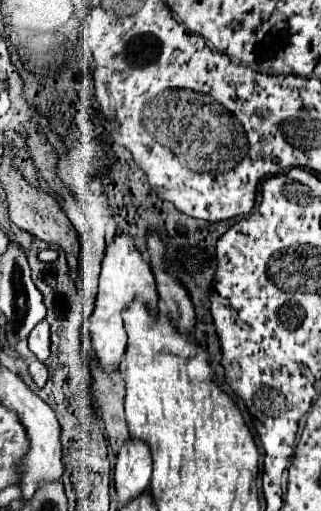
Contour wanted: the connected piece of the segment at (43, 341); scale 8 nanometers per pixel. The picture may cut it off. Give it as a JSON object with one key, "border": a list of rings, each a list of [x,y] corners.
{"border":[[[42,320],[28,336],[28,346],[30,352],[34,354],[34,358],[38,358],[40,362],[46,362],[50,356],[50,326],[46,326],[48,322]]]}

